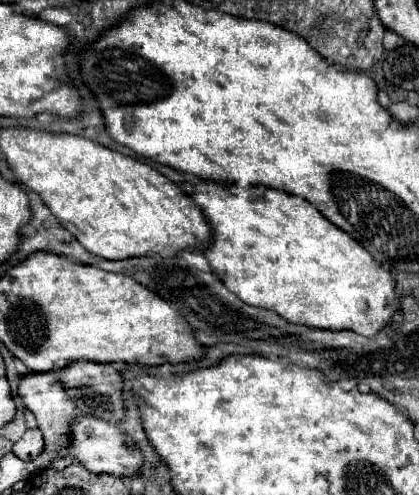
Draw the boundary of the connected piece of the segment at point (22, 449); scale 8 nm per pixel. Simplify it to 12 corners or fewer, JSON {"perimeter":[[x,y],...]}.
{"perimeter":[[29,428],[13,446],[21,460],[41,456],[45,444],[39,428]]}

